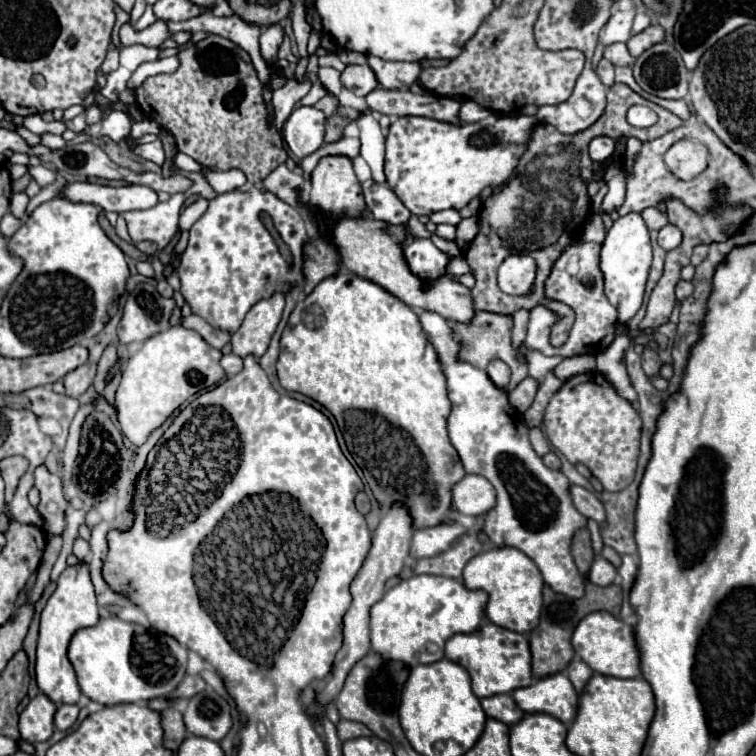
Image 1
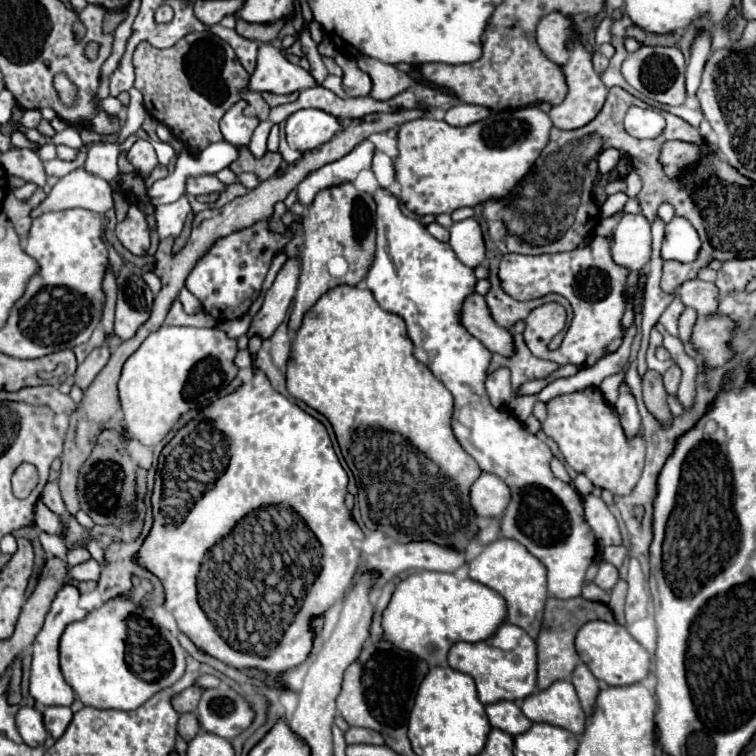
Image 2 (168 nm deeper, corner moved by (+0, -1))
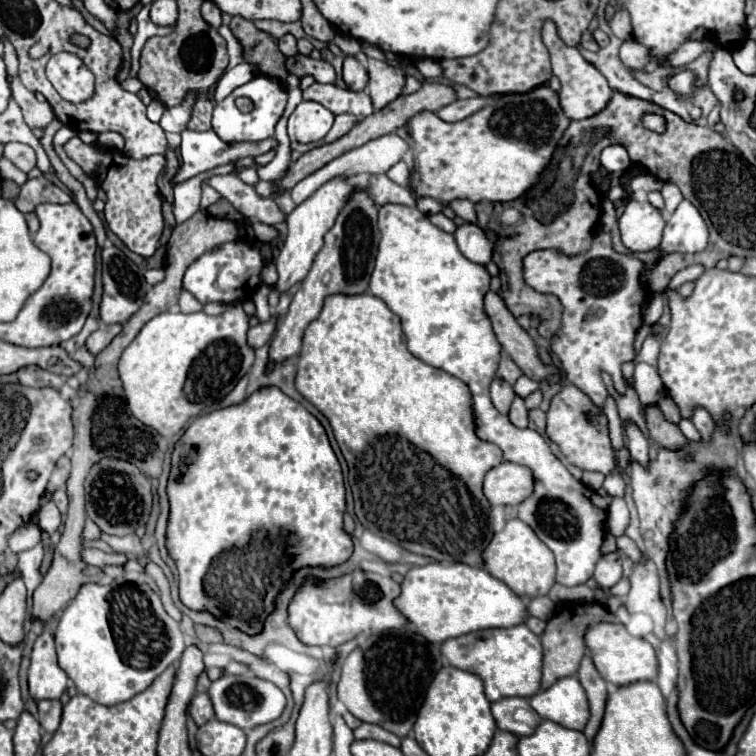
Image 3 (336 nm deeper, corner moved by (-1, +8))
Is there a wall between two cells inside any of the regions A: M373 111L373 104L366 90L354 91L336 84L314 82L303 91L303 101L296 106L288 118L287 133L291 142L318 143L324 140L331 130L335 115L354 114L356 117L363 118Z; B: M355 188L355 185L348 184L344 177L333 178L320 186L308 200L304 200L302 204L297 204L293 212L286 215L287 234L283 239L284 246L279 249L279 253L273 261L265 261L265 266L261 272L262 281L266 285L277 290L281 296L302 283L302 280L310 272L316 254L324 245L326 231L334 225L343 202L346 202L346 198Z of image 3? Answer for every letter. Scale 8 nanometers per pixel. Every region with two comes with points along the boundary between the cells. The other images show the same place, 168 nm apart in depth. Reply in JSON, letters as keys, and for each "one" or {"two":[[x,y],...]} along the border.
{"A":{"two":[[303,101],[317,101],[334,115]]},"B":{"two":[[274,260],[277,277],[273,287]]}}

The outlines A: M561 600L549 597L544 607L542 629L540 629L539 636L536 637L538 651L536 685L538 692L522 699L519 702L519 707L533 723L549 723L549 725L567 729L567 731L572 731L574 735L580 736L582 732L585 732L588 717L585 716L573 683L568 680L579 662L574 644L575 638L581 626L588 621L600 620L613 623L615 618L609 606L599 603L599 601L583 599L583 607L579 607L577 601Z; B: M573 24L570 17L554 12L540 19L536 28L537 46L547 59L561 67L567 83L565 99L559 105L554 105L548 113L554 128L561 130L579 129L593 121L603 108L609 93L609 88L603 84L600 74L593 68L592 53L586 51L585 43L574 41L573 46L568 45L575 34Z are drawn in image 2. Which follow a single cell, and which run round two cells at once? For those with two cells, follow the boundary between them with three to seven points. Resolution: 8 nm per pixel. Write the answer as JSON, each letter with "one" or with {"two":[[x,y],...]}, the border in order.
{"A":{"two":[[567,680],[555,680],[547,687],[538,690]]},"B":"one"}

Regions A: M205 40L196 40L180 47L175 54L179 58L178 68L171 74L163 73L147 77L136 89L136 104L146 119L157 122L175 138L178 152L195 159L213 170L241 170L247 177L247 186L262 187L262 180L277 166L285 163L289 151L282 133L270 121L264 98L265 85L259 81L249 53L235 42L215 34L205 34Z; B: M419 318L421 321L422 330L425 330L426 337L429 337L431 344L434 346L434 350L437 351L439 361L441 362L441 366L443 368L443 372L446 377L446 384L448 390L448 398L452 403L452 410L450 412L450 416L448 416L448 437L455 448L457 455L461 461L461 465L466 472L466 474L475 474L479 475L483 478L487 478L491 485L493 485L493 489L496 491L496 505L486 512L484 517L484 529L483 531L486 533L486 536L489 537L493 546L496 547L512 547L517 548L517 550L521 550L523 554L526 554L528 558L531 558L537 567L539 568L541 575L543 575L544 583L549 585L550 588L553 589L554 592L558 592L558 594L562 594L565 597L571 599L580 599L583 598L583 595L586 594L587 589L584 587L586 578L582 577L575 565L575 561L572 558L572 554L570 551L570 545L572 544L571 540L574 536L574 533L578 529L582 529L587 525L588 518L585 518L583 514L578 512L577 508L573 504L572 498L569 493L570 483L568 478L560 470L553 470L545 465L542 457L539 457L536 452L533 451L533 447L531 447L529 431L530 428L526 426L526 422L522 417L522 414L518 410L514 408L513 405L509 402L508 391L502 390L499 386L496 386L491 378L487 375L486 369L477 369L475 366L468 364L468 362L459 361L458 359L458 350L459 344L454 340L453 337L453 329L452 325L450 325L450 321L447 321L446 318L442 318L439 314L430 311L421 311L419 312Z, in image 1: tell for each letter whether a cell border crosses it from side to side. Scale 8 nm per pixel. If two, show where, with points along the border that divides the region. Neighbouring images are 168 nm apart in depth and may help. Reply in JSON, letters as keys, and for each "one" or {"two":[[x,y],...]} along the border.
{"A":"one","B":"one"}

